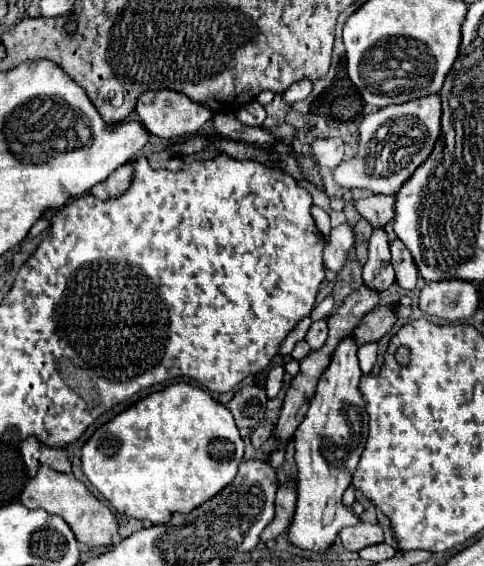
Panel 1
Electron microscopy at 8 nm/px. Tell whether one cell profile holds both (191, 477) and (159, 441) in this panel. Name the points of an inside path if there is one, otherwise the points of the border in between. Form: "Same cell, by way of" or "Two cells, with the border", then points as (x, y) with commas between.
Same cell, by way of (171, 462)

